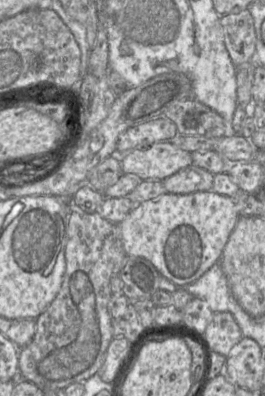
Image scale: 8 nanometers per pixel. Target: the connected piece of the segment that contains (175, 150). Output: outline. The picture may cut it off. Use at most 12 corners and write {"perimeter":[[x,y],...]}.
{"perimeter":[[171,141],[119,155],[123,174],[163,181],[192,165]]}

